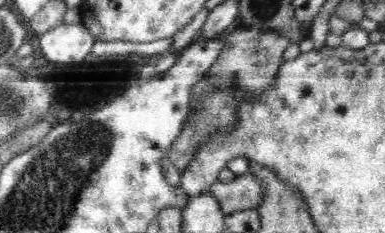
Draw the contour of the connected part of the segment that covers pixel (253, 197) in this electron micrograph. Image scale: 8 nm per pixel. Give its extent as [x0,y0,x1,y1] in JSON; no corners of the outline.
[209,173,262,217]

